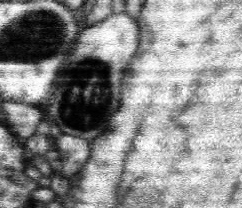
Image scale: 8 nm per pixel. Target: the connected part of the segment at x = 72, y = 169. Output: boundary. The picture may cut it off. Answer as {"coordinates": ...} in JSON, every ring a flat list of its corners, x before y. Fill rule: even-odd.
{"coordinates":[[63,134,55,140,55,146,61,157,62,177,71,178,76,172,81,172,90,156,90,141]]}

